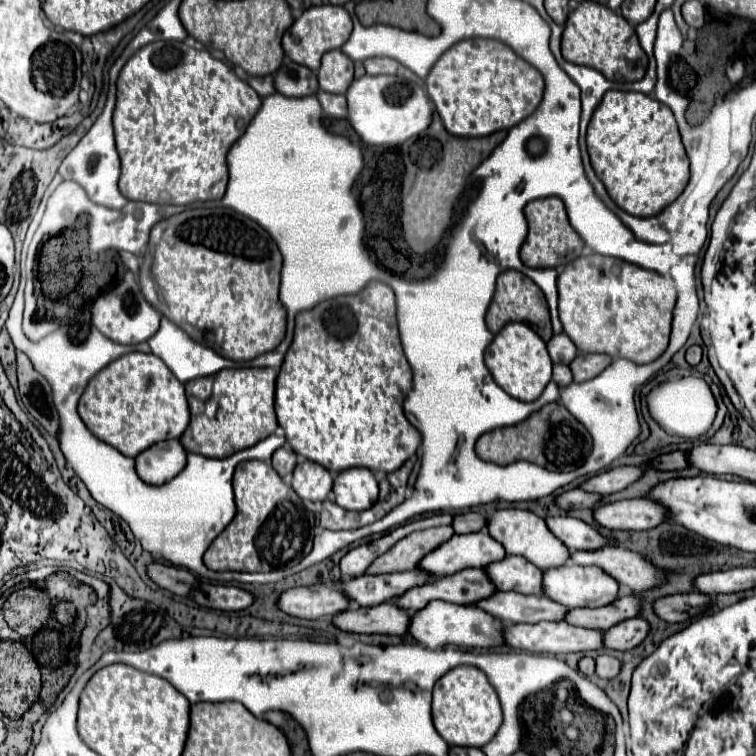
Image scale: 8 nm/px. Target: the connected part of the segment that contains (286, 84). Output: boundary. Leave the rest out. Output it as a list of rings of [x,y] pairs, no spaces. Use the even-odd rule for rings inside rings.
[[[284,59],[282,67],[274,73],[274,87],[286,97],[306,97],[318,91],[318,79],[308,67]]]

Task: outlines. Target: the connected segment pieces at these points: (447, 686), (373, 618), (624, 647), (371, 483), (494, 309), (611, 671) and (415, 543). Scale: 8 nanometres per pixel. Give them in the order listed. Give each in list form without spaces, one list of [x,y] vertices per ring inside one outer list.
[[[460,665],[450,669],[434,685],[432,695],[432,717],[434,727],[448,745],[460,747],[482,747],[486,745],[502,725],[502,709],[494,687],[486,675],[472,665]]]
[[[380,603],[372,607],[348,607],[332,617],[332,623],[348,633],[386,633],[404,635],[410,615],[394,603]]]
[[[640,617],[628,619],[624,623],[616,623],[614,627],[602,631],[604,635],[604,647],[616,649],[616,651],[628,651],[634,649],[648,633],[648,623]]]
[[[346,469],[334,479],[336,503],[348,511],[370,509],[378,499],[378,483],[370,469]]]
[[[514,269],[502,271],[498,275],[496,293],[494,293],[488,313],[486,313],[486,325],[492,333],[498,333],[508,321],[520,321],[520,323],[530,325],[544,341],[548,341],[552,337],[550,313],[548,313],[548,303],[544,299],[544,293],[538,289],[538,285],[532,279],[528,279],[526,275],[522,275],[520,271],[514,271]]]
[[[602,653],[596,657],[596,675],[602,679],[610,679],[614,675],[618,675],[620,671],[620,661],[614,655]]]
[[[450,525],[410,533],[404,539],[400,539],[390,551],[386,551],[378,559],[374,559],[374,563],[370,563],[366,573],[368,575],[378,575],[378,573],[412,571],[416,567],[416,563],[426,553],[436,549],[442,541],[450,539],[452,535],[454,535],[454,529]]]

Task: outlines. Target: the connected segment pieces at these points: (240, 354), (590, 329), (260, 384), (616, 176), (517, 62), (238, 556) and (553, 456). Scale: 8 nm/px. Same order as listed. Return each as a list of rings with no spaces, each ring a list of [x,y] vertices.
[[[198,207],[198,209],[186,209],[182,213],[176,213],[168,219],[162,219],[158,221],[152,231],[150,231],[150,241],[148,241],[148,249],[154,251],[152,255],[152,277],[158,285],[158,293],[160,293],[160,299],[164,301],[164,305],[158,305],[158,311],[170,319],[174,325],[182,327],[182,331],[186,331],[190,335],[192,341],[204,345],[204,347],[210,347],[214,351],[220,351],[222,357],[226,359],[232,359],[232,361],[250,361],[266,351],[272,351],[278,347],[278,343],[284,339],[284,333],[286,333],[286,309],[284,305],[280,303],[278,299],[278,287],[280,287],[280,267],[282,267],[282,255],[276,247],[276,243],[272,241],[272,237],[252,219],[232,211],[232,209],[226,209],[226,207]]]
[[[588,255],[568,263],[558,275],[558,313],[564,333],[574,341],[582,353],[606,353],[610,357],[624,357],[634,363],[652,363],[662,355],[670,337],[672,309],[676,303],[676,285],[670,275],[660,275],[622,259]]]
[[[222,369],[210,377],[186,383],[190,425],[180,443],[190,453],[204,457],[230,457],[236,451],[256,445],[278,427],[274,415],[274,369]]]
[[[606,91],[586,135],[590,163],[612,201],[630,215],[652,217],[670,205],[688,183],[688,157],[672,111],[636,91]]]
[[[466,39],[442,53],[426,77],[426,93],[430,95],[436,111],[448,133],[458,137],[484,137],[500,129],[510,129],[530,113],[536,111],[544,93],[542,75],[520,59],[510,47],[494,39]]]
[[[242,461],[234,471],[234,499],[236,499],[236,515],[230,525],[212,541],[208,551],[204,553],[204,565],[212,571],[272,571],[284,569],[298,563],[312,549],[314,537],[314,513],[302,509],[300,497],[292,497],[292,489],[280,479],[270,463],[264,461]]]
[[[548,403],[522,423],[494,429],[490,433],[484,433],[476,441],[476,455],[484,461],[492,461],[496,465],[508,465],[524,459],[548,471],[572,471],[580,467],[586,461],[590,449],[592,449],[590,433],[560,403]]]

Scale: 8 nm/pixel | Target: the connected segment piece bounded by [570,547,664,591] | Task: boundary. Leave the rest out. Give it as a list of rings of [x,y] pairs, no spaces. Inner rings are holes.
[[[600,547],[600,549],[594,549],[594,551],[570,551],[570,563],[602,567],[610,577],[614,577],[618,583],[624,583],[632,591],[644,591],[644,589],[650,589],[650,587],[664,581],[664,573],[658,567],[644,561],[642,555],[638,555],[634,551],[628,551],[624,547]]]

